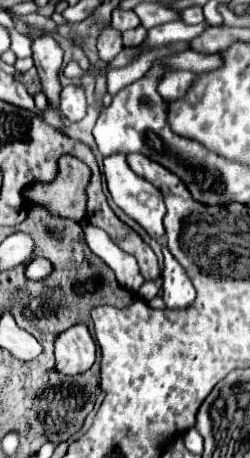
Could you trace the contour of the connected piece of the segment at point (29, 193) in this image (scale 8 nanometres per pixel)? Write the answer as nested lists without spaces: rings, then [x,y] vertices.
[[[71,155],[59,159],[59,175],[51,183],[33,183],[23,191],[23,197],[31,203],[45,205],[51,213],[81,221],[85,217],[85,187],[91,171],[85,163]]]

